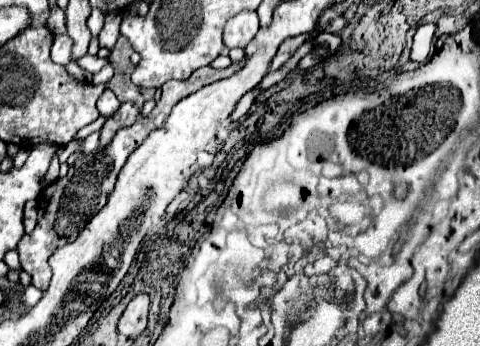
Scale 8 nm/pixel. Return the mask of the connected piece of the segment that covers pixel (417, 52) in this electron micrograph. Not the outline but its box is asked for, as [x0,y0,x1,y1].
[411,26,437,62]

